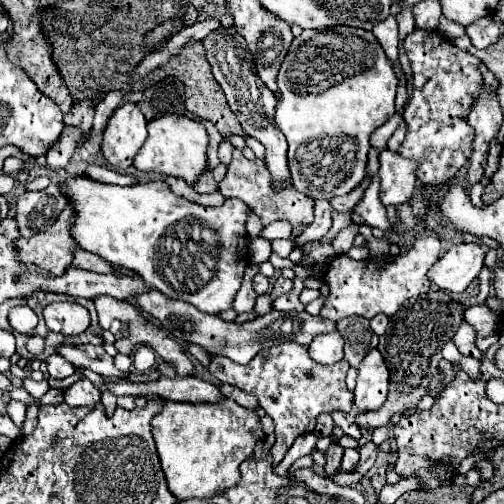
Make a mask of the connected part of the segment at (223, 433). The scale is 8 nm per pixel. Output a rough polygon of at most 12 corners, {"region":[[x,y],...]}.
{"region":[[166,401],[152,419],[176,501],[240,481],[256,411]]}

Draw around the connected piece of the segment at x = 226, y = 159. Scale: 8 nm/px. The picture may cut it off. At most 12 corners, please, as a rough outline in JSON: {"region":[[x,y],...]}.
{"region":[[228,139],[220,143],[218,157],[222,165],[230,165],[234,147]]}

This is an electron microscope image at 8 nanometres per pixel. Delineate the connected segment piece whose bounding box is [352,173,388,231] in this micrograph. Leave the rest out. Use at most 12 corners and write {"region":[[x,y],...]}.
{"region":[[380,177],[352,209],[370,227],[388,229],[386,207],[380,203]]}

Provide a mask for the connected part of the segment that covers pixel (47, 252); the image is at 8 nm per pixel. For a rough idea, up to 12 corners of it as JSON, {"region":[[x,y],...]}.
{"region":[[68,205],[48,231],[16,247],[26,265],[62,275],[80,247]]}

